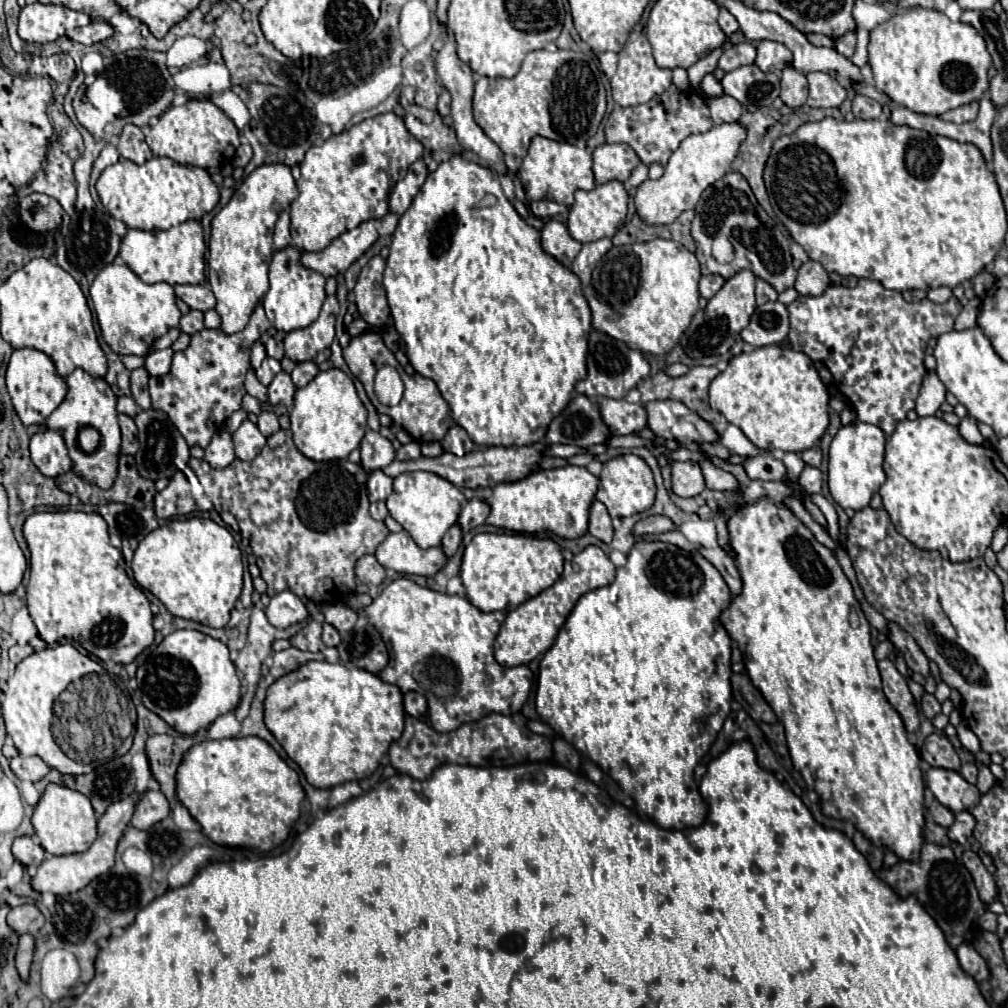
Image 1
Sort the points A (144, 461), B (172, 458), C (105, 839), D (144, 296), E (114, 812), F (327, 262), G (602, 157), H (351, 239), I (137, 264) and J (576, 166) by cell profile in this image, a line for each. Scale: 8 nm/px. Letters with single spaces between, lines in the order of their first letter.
A B
C E
D
F H
G
I
J

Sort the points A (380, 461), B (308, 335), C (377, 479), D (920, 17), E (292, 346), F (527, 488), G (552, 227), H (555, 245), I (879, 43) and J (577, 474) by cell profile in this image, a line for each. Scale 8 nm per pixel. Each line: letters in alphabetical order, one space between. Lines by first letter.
A
B E
C
D I
F J
G H

